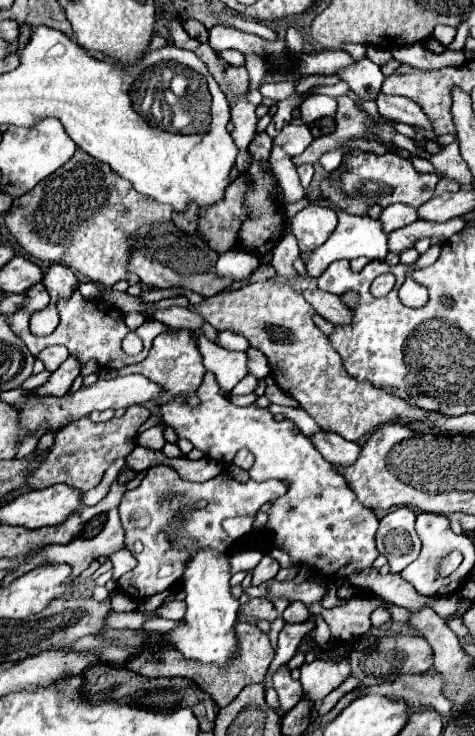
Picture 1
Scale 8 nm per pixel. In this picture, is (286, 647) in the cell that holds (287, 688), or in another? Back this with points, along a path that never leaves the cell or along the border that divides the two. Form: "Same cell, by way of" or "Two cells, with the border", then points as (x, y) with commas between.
Two cells, with the border (273, 685), (272, 676), (274, 675), (274, 672), (280, 666), (282, 666), (282, 664), (287, 663)

